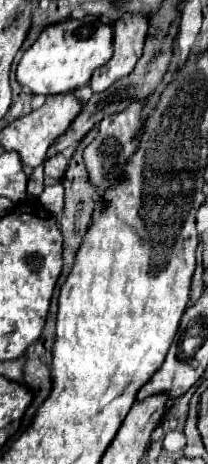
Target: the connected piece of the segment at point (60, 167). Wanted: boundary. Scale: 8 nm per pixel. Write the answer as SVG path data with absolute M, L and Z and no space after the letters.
M56 154L56 156L48 158L42 166L44 166L44 176L54 178L54 180L60 180L64 176L64 172L66 172L68 160L62 154Z

